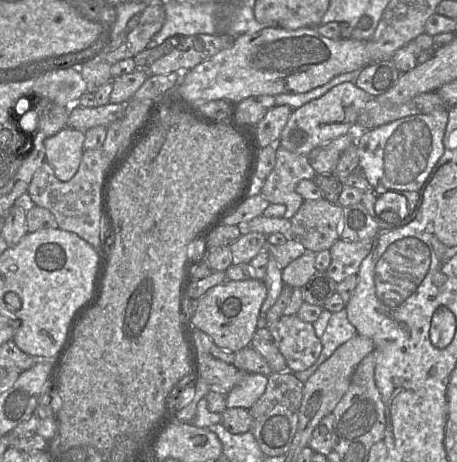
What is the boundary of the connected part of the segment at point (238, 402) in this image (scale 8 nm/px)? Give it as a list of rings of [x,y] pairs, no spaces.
[[[246,374],[240,383],[227,393],[226,407],[250,409],[264,393],[267,383],[268,376]]]

